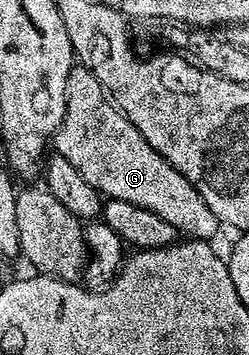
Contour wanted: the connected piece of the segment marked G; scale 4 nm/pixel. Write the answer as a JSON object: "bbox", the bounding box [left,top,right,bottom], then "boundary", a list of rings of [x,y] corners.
{"bbox":[53,71,217,239],"boundary":[[[86,71],[72,72],[67,78],[65,115],[54,135],[53,149],[104,198],[152,213],[184,238],[211,239],[217,230],[215,216],[203,206],[191,184],[142,141]]]}

